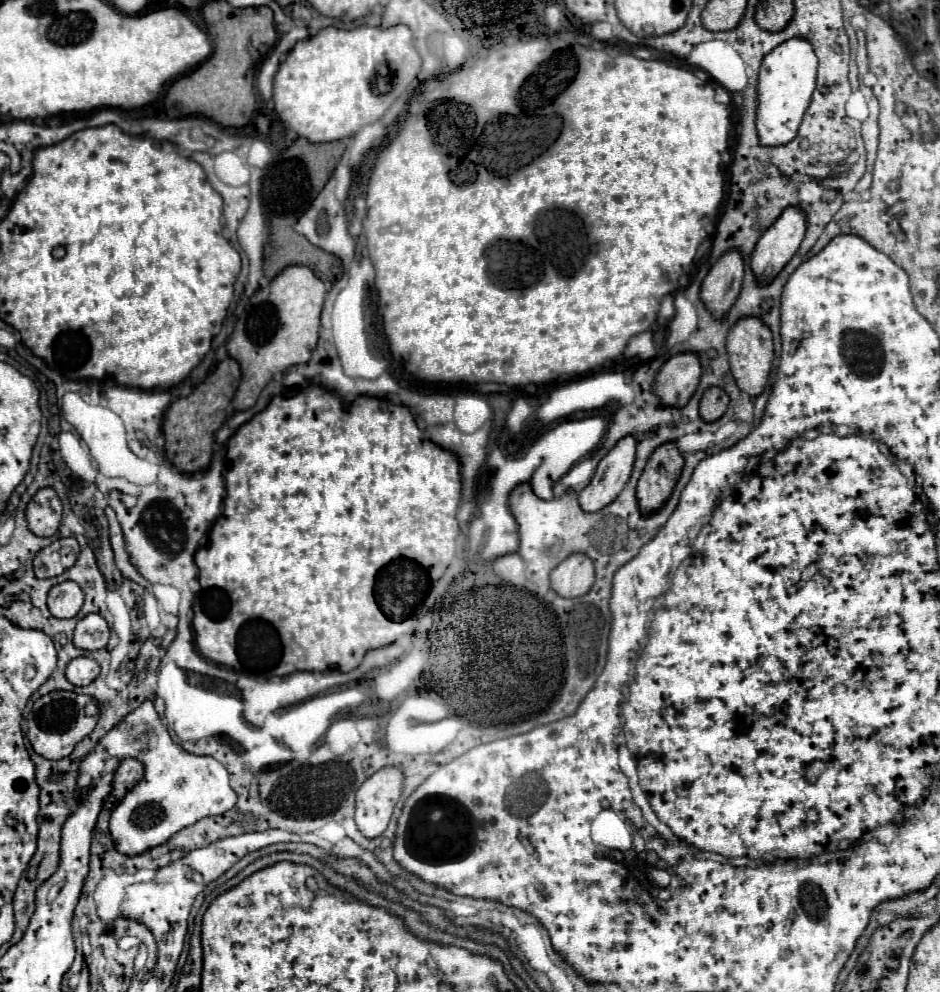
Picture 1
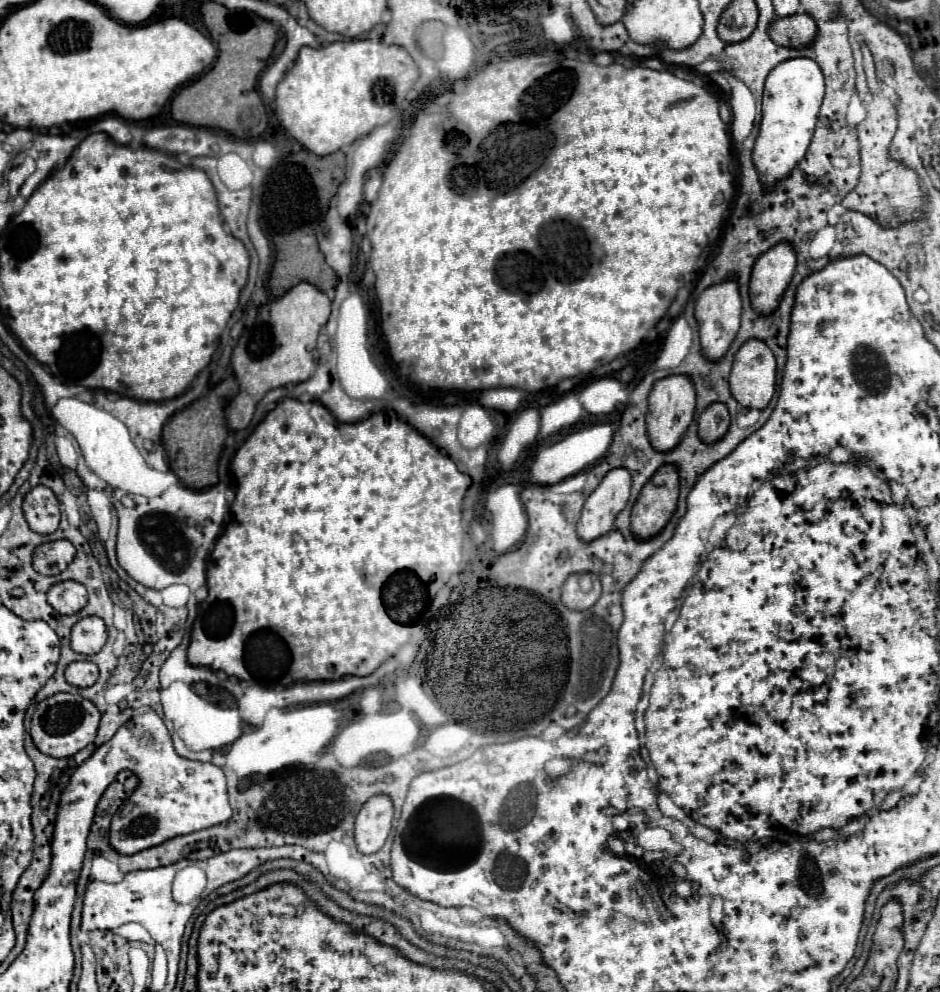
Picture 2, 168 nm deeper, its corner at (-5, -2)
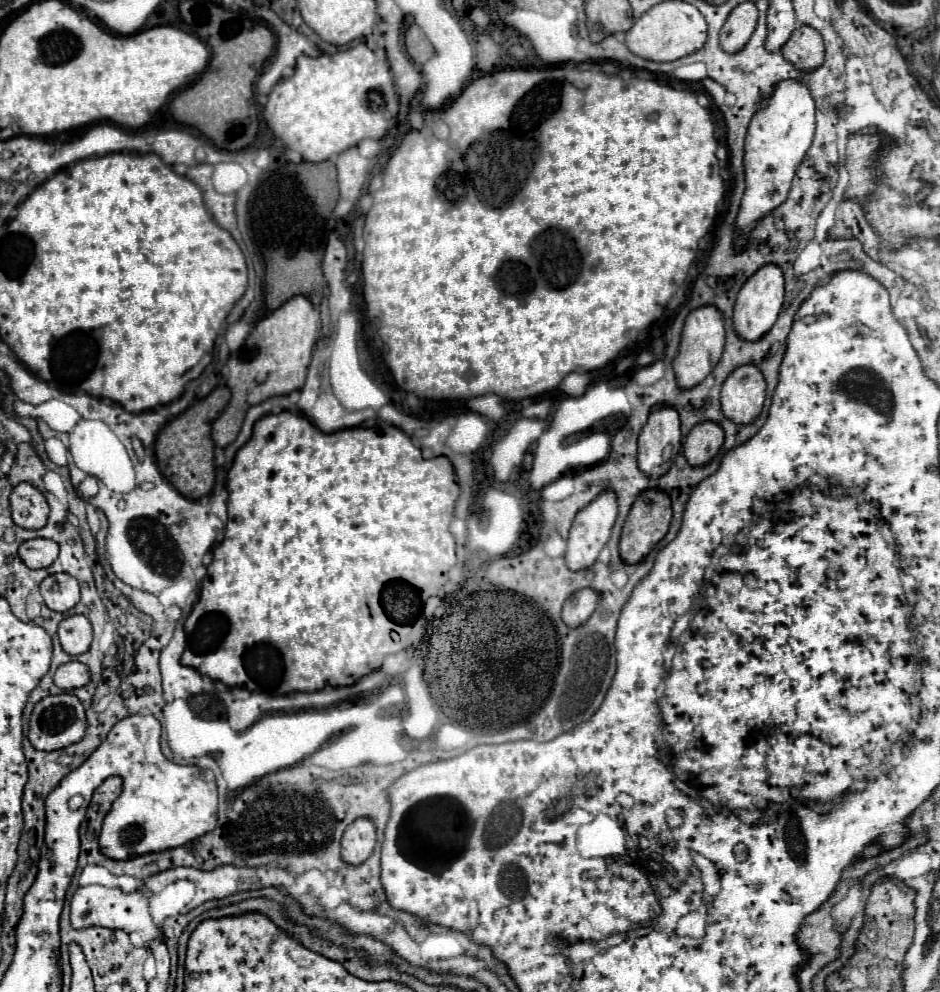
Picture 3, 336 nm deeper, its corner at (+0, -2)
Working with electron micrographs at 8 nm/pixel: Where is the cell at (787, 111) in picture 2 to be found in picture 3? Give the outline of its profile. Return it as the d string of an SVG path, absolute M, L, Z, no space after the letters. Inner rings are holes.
M781 80L775 84L773 92L765 96L755 112L745 140L745 194L741 200L741 210L737 214L737 248L747 244L749 230L769 214L773 208L785 202L791 188L791 180L801 164L805 152L811 146L815 132L815 100L811 90L801 80Z

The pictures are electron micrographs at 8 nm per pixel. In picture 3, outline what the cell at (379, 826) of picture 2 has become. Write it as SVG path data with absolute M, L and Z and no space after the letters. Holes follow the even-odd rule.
M357 818L351 822L341 840L341 856L347 864L365 862L377 842L377 828L369 818Z

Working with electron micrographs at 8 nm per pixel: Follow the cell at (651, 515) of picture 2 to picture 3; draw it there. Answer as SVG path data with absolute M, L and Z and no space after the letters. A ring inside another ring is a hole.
M645 490L637 496L621 532L621 558L635 564L667 534L671 522L671 498L663 490Z

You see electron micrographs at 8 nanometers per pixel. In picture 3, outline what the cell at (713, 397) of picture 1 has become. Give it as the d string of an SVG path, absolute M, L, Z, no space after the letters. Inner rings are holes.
M705 420L697 424L683 446L683 454L691 466L707 464L721 448L723 444L723 428L719 424L713 424L711 420Z

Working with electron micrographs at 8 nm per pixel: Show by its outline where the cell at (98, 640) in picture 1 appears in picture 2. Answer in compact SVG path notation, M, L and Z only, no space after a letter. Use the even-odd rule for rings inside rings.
M86 616L72 626L70 648L78 654L92 656L106 642L106 626L98 616Z

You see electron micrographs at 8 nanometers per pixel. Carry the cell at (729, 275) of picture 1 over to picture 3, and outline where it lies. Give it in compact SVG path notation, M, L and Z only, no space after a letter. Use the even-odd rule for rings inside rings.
M711 304L691 310L689 316L687 316L687 320L685 320L679 354L673 360L673 370L675 370L675 376L677 376L677 384L681 388L691 388L691 386L699 384L717 366L717 360L721 358L723 348L725 348L723 312L719 308L713 308Z

